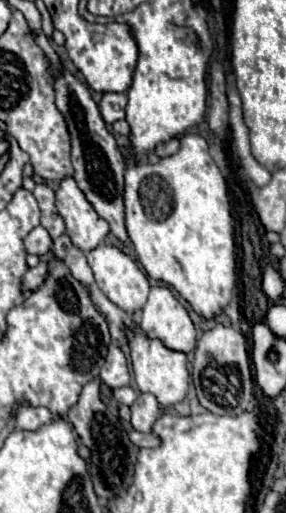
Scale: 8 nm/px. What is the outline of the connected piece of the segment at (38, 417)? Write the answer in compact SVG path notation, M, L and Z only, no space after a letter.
M20 406L16 410L16 428L22 430L38 430L44 424L50 424L54 420L54 416L50 414L50 410L46 408L34 408L34 406Z

